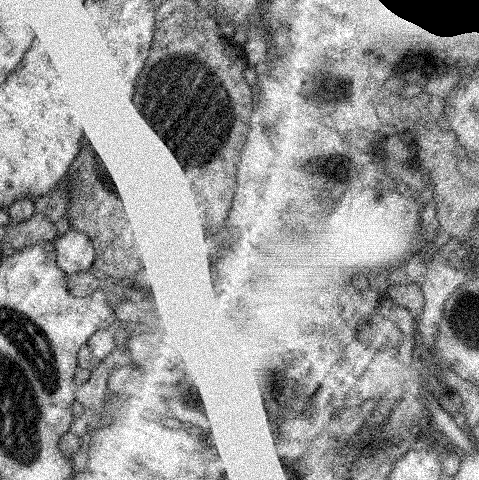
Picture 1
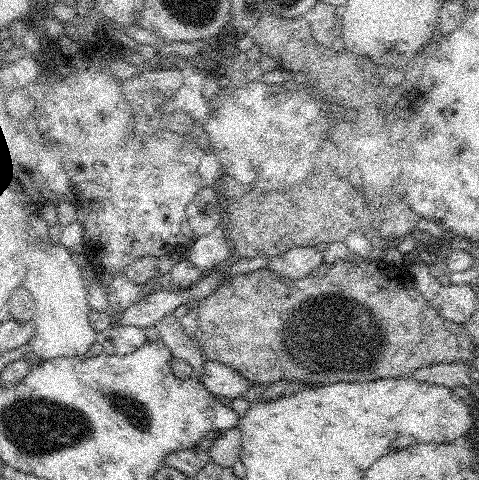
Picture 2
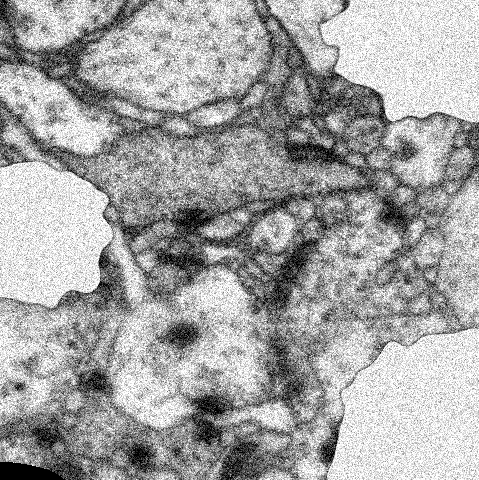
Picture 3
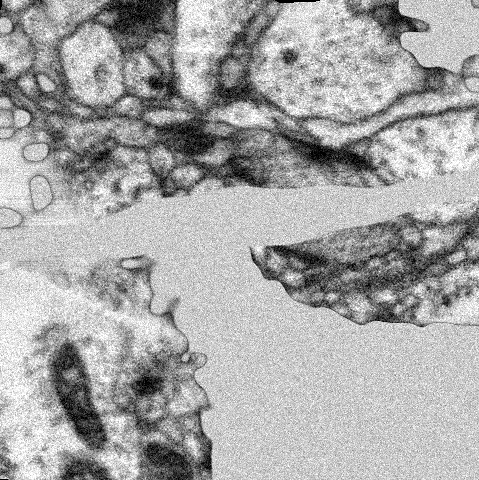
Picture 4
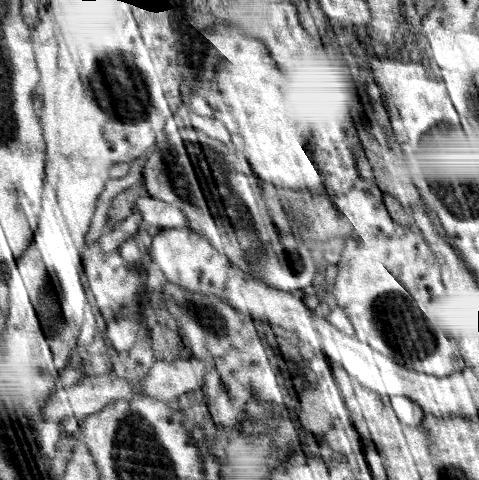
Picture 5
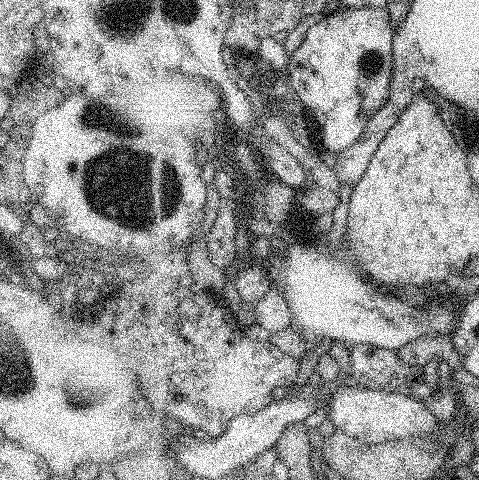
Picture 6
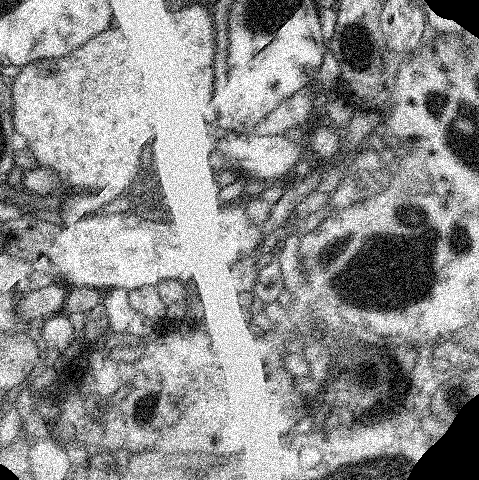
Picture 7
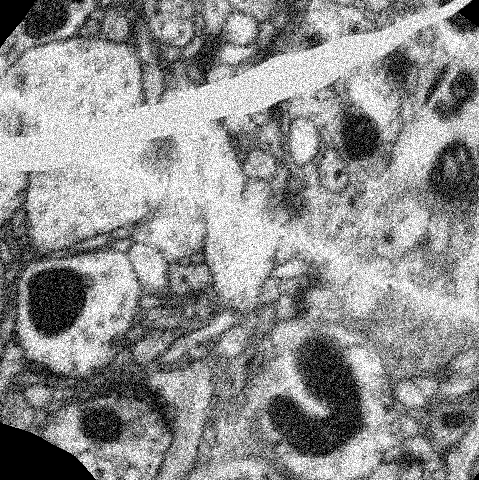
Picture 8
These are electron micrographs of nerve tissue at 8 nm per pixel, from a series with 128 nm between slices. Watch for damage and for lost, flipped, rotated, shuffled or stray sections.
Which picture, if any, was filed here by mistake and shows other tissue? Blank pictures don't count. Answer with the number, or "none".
5

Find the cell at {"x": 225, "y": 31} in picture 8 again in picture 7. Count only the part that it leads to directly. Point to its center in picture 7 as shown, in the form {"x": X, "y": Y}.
{"x": 56, "y": 333}

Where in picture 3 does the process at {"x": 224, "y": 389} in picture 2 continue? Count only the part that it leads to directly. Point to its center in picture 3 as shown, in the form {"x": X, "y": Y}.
{"x": 217, "y": 113}

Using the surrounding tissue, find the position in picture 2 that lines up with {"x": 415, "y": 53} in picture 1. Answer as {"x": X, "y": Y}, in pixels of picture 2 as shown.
{"x": 441, "y": 111}

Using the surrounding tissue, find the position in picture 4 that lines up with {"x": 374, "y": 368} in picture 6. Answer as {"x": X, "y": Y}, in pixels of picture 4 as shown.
{"x": 141, "y": 65}

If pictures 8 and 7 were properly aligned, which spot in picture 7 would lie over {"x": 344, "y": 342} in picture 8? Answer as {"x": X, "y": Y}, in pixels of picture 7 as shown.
{"x": 356, "y": 305}

